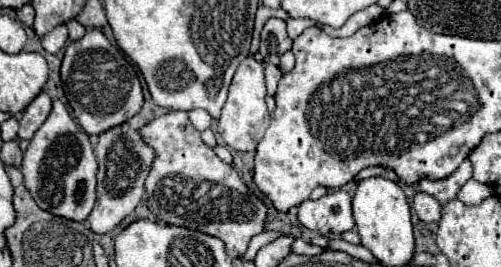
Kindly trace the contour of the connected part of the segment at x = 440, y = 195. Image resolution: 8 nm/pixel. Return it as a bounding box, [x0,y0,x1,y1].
[417,158,471,204]

